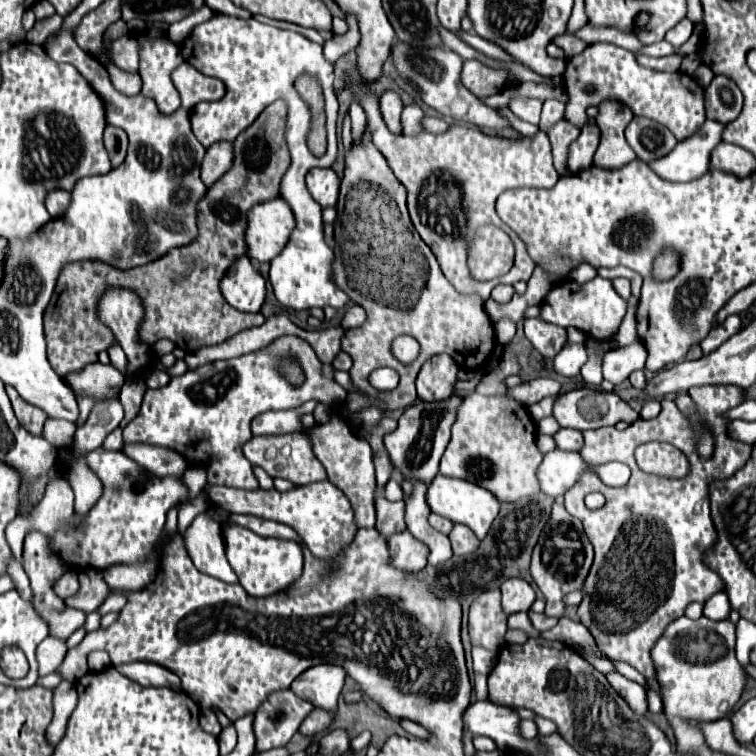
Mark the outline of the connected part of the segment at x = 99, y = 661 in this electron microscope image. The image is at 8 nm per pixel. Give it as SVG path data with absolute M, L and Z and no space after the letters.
M104 650L90 652L90 654L88 654L88 666L90 666L90 670L94 670L94 672L104 670L104 668L110 666L110 656L108 656Z

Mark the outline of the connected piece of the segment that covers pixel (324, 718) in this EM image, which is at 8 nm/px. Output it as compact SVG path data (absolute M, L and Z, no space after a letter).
M314 708L310 712L310 716L304 720L304 724L300 726L300 732L310 736L310 734L320 734L324 732L332 722L336 720L336 712L326 712L320 708Z

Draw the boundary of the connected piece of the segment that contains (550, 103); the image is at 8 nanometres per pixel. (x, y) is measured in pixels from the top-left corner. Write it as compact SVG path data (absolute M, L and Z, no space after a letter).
M555 99L545 101L541 112L540 130L546 132L550 126L563 119L564 112L565 104L563 102Z

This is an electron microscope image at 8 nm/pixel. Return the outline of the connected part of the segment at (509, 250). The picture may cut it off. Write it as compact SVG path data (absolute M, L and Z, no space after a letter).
M494 226L478 230L468 250L468 266L474 278L492 280L506 274L514 262L514 244L506 232Z

